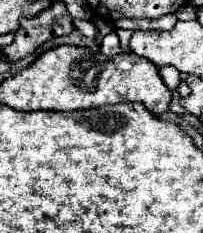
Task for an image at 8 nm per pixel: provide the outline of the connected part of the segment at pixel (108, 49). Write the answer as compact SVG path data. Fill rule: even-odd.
M115 33L105 35L105 39L101 41L101 53L103 53L103 55L115 55L117 51L121 51L117 35L115 35Z

